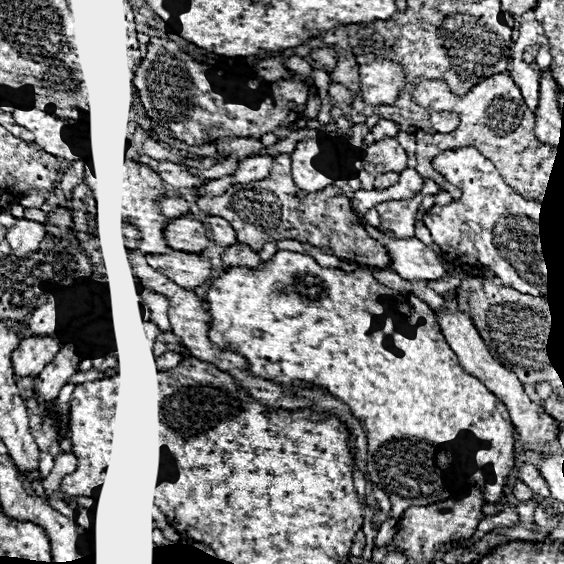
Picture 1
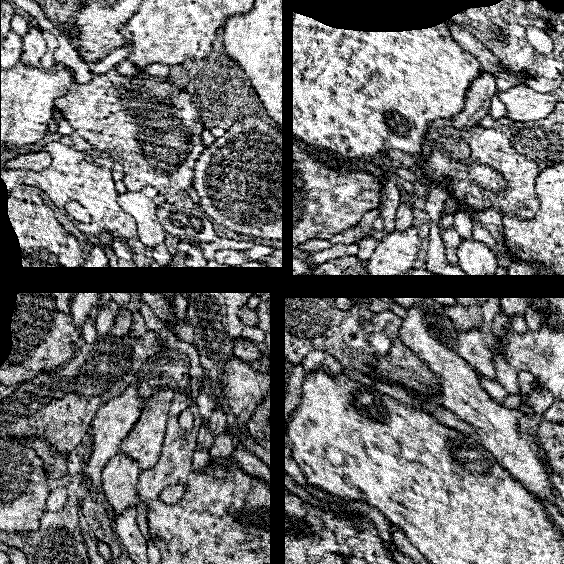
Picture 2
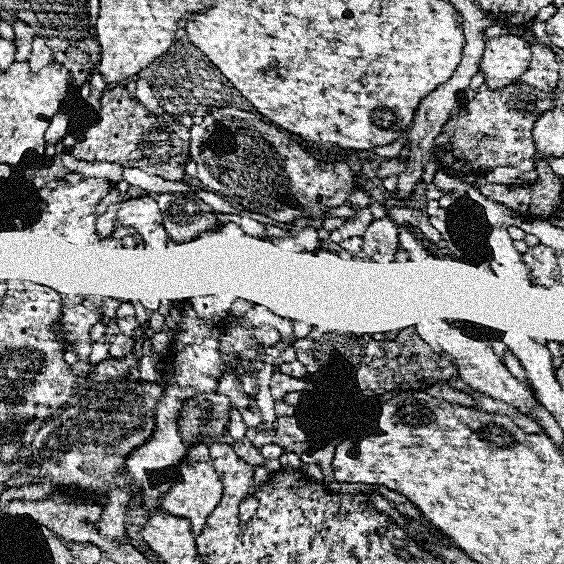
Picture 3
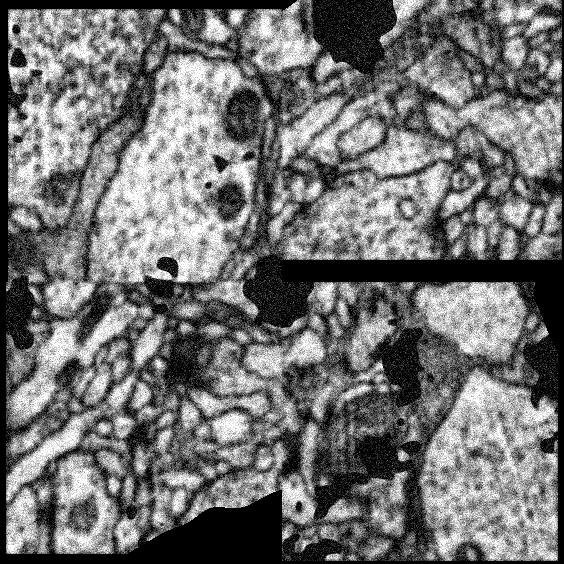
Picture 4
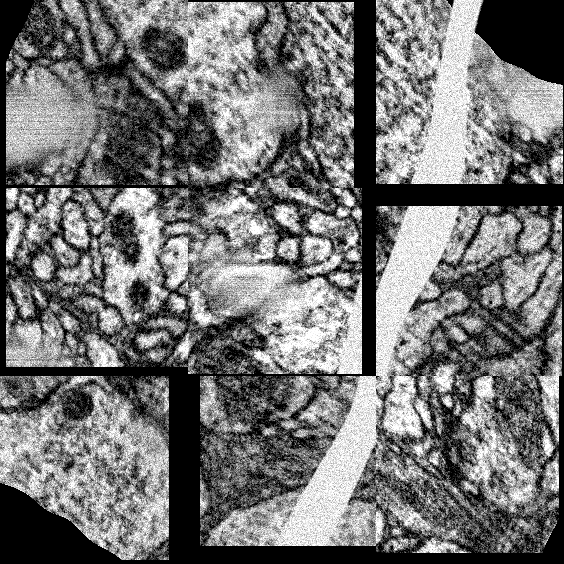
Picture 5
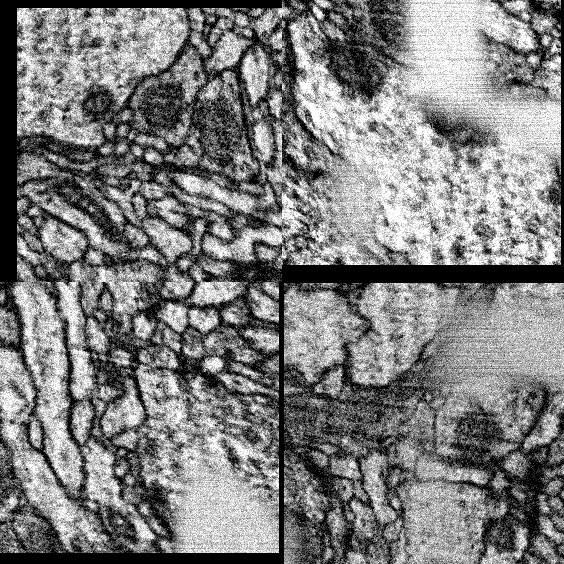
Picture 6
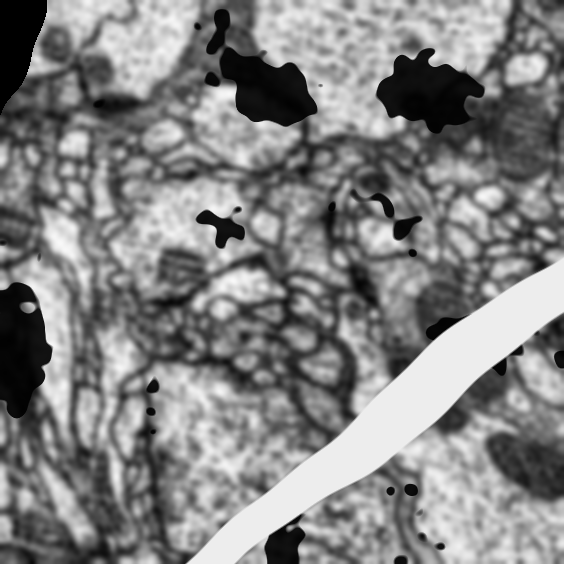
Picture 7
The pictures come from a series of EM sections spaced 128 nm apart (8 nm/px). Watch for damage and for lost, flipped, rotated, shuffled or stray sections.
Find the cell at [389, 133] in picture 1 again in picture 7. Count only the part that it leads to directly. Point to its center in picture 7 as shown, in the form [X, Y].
[461, 210]

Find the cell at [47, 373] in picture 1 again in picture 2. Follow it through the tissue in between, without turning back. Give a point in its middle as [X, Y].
[135, 546]

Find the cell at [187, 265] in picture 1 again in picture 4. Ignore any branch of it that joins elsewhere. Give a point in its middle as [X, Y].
[200, 22]

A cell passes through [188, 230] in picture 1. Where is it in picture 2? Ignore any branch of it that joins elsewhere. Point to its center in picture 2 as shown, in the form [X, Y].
[248, 351]

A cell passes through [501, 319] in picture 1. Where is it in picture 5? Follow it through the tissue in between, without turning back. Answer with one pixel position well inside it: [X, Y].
[44, 87]

